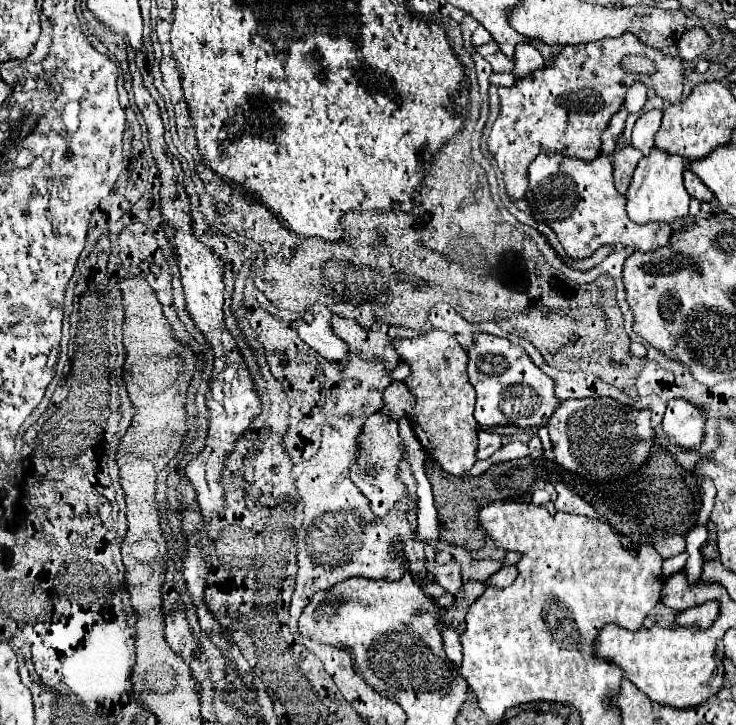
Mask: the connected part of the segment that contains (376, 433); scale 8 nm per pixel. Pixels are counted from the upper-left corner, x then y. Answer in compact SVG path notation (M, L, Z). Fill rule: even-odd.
M378 412L368 416L364 426L362 426L362 432L360 432L358 458L350 466L350 478L356 484L356 488L368 498L370 510L376 516L384 516L398 500L408 496L404 484L396 476L396 468L398 468L398 462L402 460L402 452L404 450L402 450L402 444L400 444L396 420L392 420L388 416L382 416Z

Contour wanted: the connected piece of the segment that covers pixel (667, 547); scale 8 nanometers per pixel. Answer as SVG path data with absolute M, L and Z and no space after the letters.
M672 536L672 538L664 538L664 540L654 542L654 548L656 548L658 554L666 560L666 558L672 558L672 556L684 552L686 540L684 540L684 536Z

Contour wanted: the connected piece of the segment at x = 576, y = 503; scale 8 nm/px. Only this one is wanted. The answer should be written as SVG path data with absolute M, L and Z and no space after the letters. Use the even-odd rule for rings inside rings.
M558 482L558 484L556 484L556 492L558 492L558 498L556 498L554 506L556 506L558 512L588 514L588 516L594 514L594 516L598 516L598 512L596 512L590 504L586 504L586 502L582 500L582 496L578 496L578 492L574 492L568 484Z

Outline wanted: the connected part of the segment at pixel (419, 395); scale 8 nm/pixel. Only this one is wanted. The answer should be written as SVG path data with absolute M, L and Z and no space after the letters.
M430 330L416 338L396 338L390 344L398 352L400 360L410 366L410 376L404 380L404 384L414 394L416 406L410 410L408 420L410 420L422 448L448 474L454 474L454 476L466 474L472 468L472 464L476 462L476 434L478 434L476 420L472 416L476 394L474 394L474 388L470 386L468 374L466 374L466 362L468 362L466 350L450 334L446 334L442 330Z

